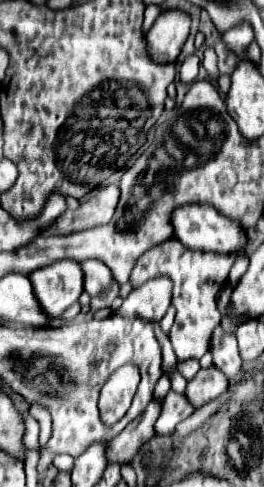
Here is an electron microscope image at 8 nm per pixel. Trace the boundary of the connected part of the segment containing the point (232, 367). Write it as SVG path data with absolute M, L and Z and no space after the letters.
M220 326L212 334L212 356L214 356L214 366L220 368L228 378L236 378L240 374L242 358L238 354L236 336L222 332Z

